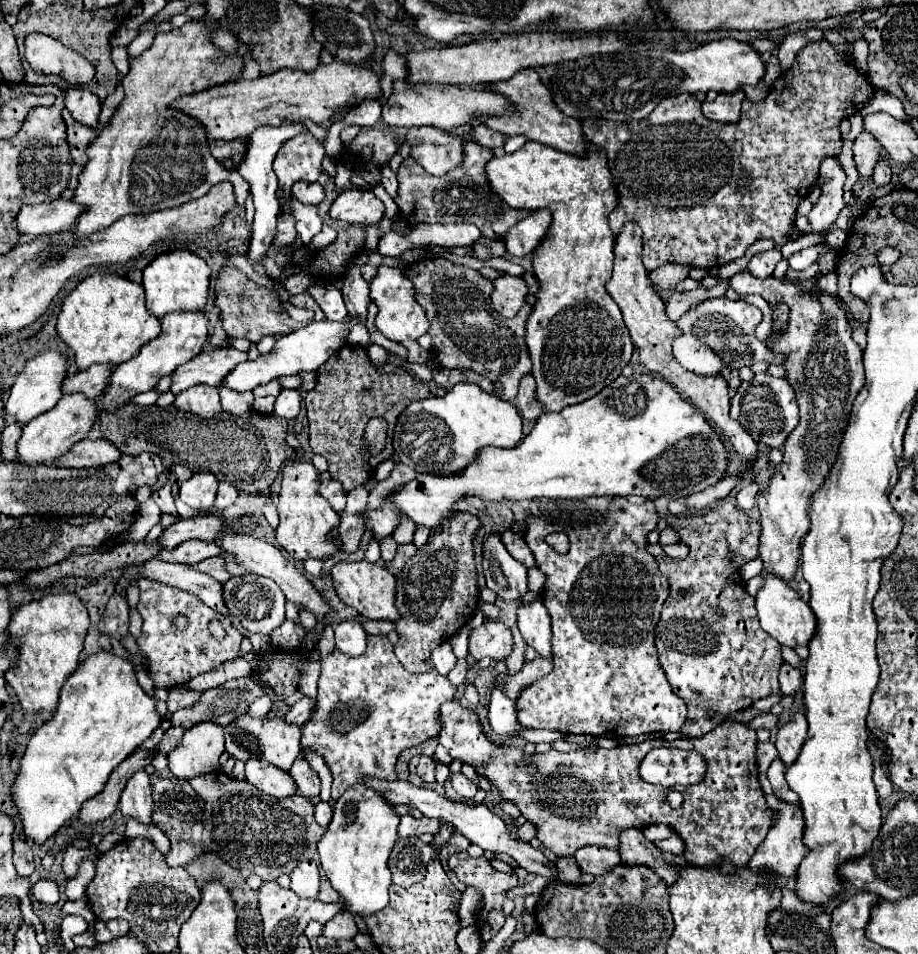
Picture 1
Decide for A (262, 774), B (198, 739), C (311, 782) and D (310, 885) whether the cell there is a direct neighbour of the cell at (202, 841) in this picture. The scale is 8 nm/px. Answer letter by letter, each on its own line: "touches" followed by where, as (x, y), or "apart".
A: touches (267, 793)
B: touches (206, 772)
C: touches (303, 795)
D: touches (303, 860)

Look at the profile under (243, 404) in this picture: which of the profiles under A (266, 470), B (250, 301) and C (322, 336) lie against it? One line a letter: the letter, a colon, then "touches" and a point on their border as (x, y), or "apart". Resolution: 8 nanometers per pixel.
A: touches (233, 414)
B: apart
C: touches (236, 389)

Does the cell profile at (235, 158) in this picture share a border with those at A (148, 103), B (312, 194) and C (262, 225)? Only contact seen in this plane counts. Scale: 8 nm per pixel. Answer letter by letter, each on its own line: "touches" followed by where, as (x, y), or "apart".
A: touches (217, 158)
B: apart
C: touches (242, 159)

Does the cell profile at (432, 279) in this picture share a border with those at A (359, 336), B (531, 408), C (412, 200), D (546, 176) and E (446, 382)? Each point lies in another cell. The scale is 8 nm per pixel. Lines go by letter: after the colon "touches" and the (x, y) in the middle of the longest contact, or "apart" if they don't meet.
A: apart
B: touches (519, 384)
C: apart
D: touches (529, 356)
E: touches (482, 375)

